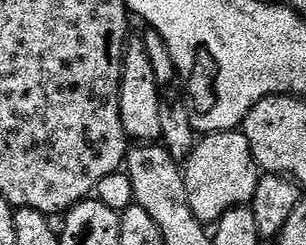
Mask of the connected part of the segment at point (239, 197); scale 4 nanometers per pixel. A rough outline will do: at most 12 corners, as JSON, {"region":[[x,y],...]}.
{"region":[[243,131],[201,136],[183,171],[205,227],[262,176]]}

